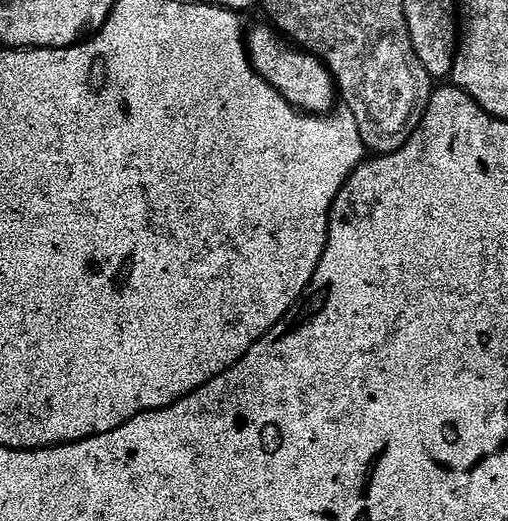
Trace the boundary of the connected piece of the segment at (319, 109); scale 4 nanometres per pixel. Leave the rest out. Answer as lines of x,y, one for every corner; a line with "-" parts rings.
271,25
256,26
246,34
246,49
253,70
284,97
297,110
317,116
324,116
338,98
338,91
332,74
319,58
313,57
295,45
282,40

